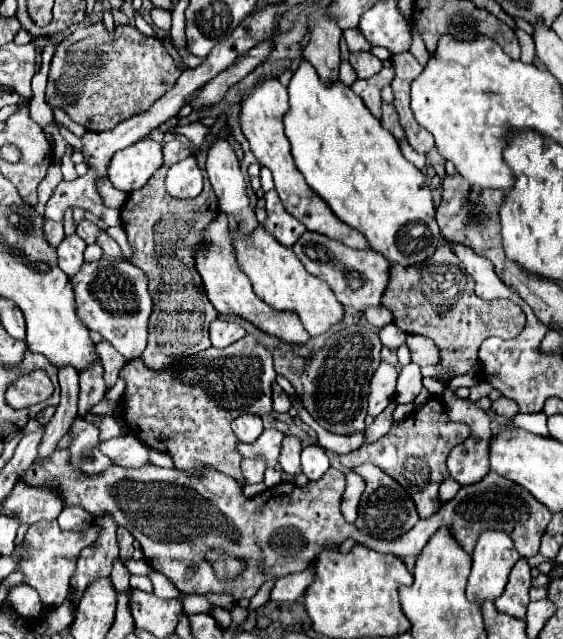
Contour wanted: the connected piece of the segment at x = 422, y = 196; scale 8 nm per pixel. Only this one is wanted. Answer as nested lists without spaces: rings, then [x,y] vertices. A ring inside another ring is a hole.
[[[306,59],[300,61],[288,83],[288,97],[290,109],[284,115],[284,133],[290,141],[296,167],[302,171],[306,183],[330,205],[338,219],[364,233],[372,251],[382,253],[388,261],[408,267],[428,259],[440,245],[440,227],[436,223],[432,193],[426,175],[404,159],[392,133],[380,125],[348,85],[342,81],[324,83]]]

